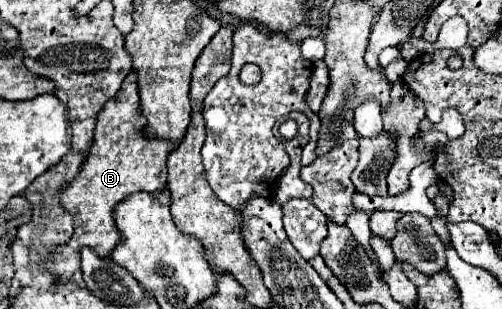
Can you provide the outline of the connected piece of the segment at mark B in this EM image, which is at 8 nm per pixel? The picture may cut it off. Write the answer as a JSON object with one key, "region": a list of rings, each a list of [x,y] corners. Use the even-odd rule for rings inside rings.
{"region":[[[129,73],[119,93],[107,101],[107,105],[99,113],[97,129],[95,129],[95,145],[81,167],[81,173],[75,181],[61,189],[63,207],[73,215],[75,233],[71,243],[63,249],[57,249],[51,257],[47,257],[47,269],[57,273],[57,281],[71,279],[75,273],[81,273],[79,267],[79,251],[81,247],[91,247],[97,255],[109,255],[113,247],[119,243],[119,231],[113,221],[113,205],[123,201],[127,195],[137,191],[163,191],[167,187],[167,151],[175,149],[173,141],[151,139],[143,131],[147,125],[141,107],[139,107],[139,91],[137,91],[137,75]]]}

